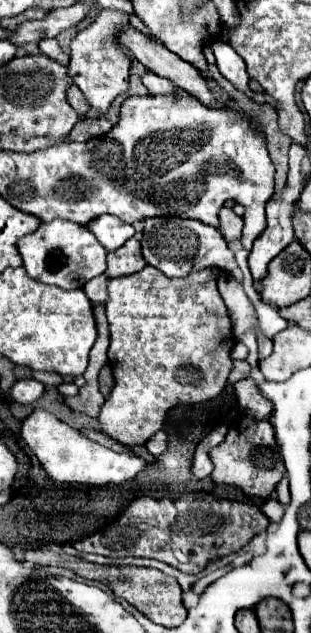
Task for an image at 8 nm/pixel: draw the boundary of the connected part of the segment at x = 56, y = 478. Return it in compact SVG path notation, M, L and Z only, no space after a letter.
M33 410L31 416L23 420L21 426L23 442L33 450L37 460L41 462L47 476L57 484L85 484L85 486L107 486L107 484L123 484L133 480L139 470L145 468L145 460L139 456L127 456L113 452L85 436L81 436L75 428L57 420L53 414L45 410Z

